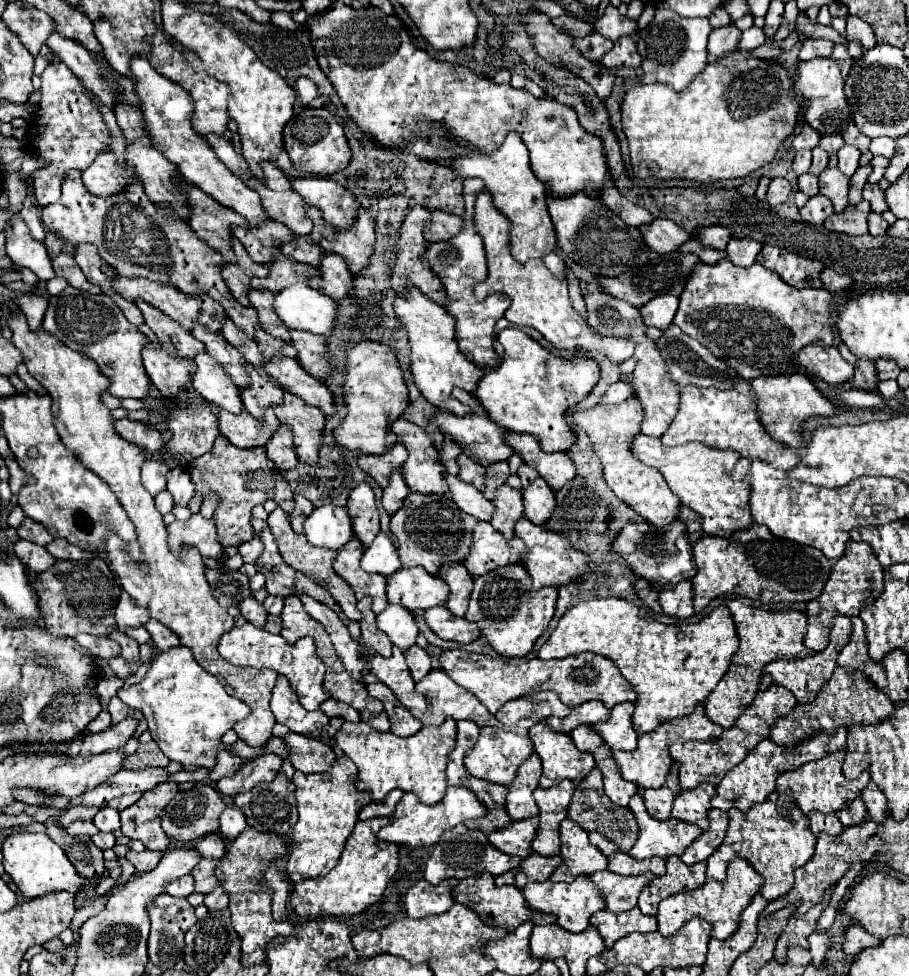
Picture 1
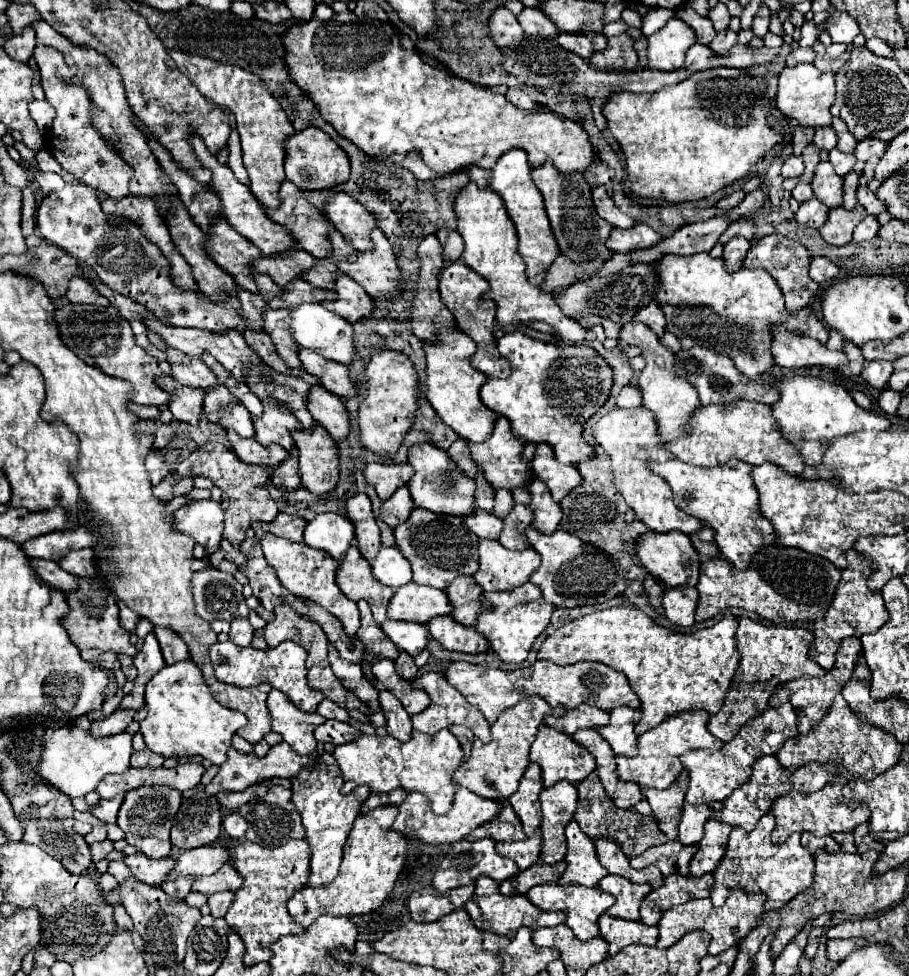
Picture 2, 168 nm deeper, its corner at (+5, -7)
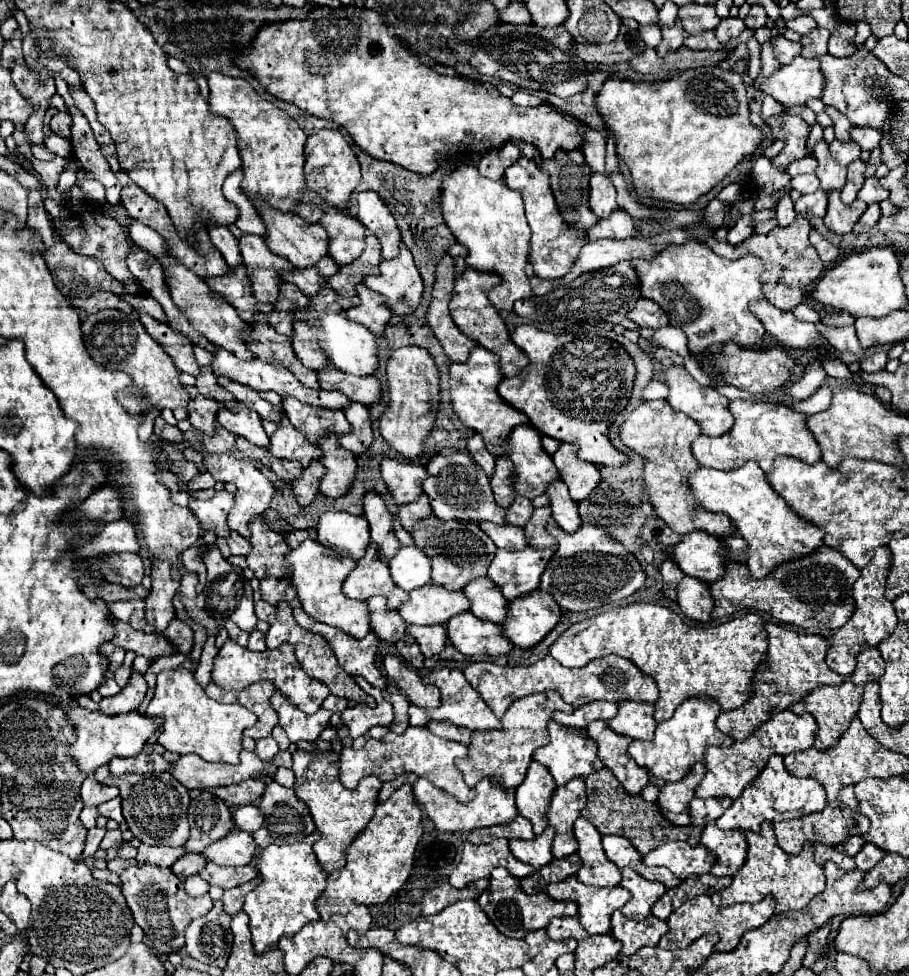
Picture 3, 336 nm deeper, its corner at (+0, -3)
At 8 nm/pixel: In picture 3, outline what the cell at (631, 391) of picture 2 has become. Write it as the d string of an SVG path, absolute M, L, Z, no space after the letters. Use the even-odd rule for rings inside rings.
M651 379L649 385L643 389L643 399L665 399L667 397L667 385L659 379Z

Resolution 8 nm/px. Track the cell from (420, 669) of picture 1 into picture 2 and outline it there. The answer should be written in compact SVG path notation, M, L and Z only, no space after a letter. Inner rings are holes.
M400 653L394 663L396 663L396 673L398 673L400 677L404 677L406 681L414 681L414 677L416 677L416 673L418 673L418 667L414 665L414 657L412 657L412 655Z

